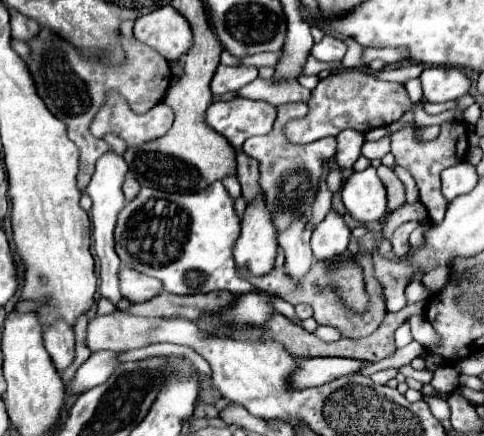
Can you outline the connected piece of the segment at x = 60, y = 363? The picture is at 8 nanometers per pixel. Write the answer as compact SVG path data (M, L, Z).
M57 321L53 327L49 327L45 331L43 341L45 341L47 353L53 359L57 373L63 373L75 359L75 333L73 333L73 329L67 323Z

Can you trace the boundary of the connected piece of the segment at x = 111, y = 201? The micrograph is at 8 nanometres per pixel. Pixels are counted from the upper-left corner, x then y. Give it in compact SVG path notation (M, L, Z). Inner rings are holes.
M105 153L99 161L97 161L97 169L91 177L91 183L87 185L87 195L91 197L93 201L93 207L91 207L91 223L93 223L93 239L95 239L95 253L99 255L99 261L101 261L101 285L99 285L99 293L101 297L109 299L111 303L119 303L121 295L119 295L119 267L121 267L121 261L113 249L113 229L115 229L115 221L117 221L117 213L123 209L125 205L125 197L123 197L123 191L121 191L121 185L123 185L123 179L125 179L125 173L127 173L127 163L123 161L121 155L117 153Z

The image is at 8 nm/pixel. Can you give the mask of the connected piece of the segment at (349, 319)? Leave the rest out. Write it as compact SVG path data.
M371 253L353 255L353 257L351 257L351 263L355 263L355 265L361 267L361 271L363 271L363 281L365 281L365 289L367 289L367 295L369 295L369 305L367 305L367 311L363 311L363 313L351 311L351 309L343 303L343 299L339 297L339 293L337 293L337 289L335 289L335 285L333 285L333 279L331 279L333 269L335 269L331 261L323 261L323 263L315 261L315 263L311 265L311 271L309 271L309 273L305 275L305 279L301 281L303 285L295 285L291 279L287 279L287 275L285 275L281 269L273 269L269 275L265 275L265 277L261 277L261 279L249 279L249 281L251 281L257 289L269 291L269 293L273 293L273 295L279 295L281 299L285 299L285 301L289 301L289 303L293 303L293 305L297 305L297 303L309 303L309 305L313 307L313 311L315 311L313 317L315 317L315 321L317 321L319 325L337 327L337 329L343 333L343 337L359 339L359 337L371 335L371 333L379 327L379 323L383 321L383 317L385 317L387 311L385 311L385 301L383 301L383 287L379 285L377 277L375 277L373 255L371 255Z

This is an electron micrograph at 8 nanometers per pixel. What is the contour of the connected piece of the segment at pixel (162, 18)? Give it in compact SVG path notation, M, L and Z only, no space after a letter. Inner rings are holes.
M171 5L155 9L135 21L133 35L137 41L151 45L167 61L179 61L193 45L193 33L183 15Z

